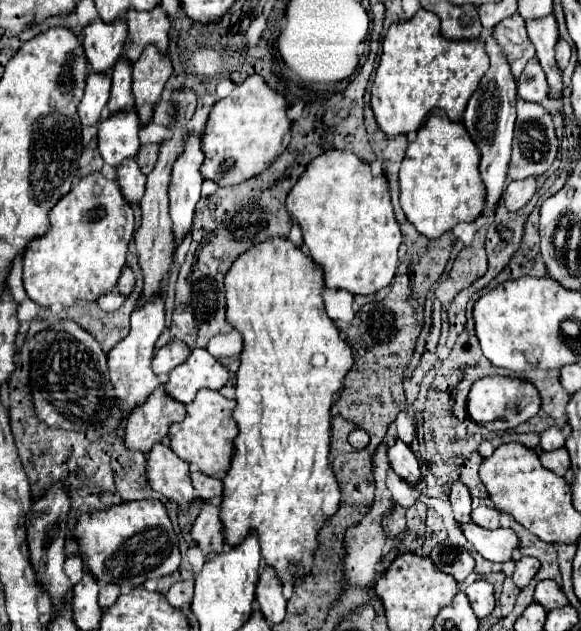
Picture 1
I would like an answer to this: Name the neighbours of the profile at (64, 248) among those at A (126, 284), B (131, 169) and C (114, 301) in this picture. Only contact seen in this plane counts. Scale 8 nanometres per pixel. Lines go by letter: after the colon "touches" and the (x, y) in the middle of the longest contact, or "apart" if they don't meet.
A: touches (119, 278)
B: touches (122, 193)
C: touches (105, 294)

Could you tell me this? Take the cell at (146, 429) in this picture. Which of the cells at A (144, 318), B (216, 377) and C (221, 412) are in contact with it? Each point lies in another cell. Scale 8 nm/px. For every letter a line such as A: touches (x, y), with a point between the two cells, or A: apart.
A: touches (145, 400)
B: touches (169, 395)
C: touches (177, 422)

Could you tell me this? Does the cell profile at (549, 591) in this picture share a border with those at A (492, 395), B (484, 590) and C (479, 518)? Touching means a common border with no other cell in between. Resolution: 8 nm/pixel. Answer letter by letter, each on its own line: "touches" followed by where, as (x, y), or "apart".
A: apart
B: apart
C: apart

